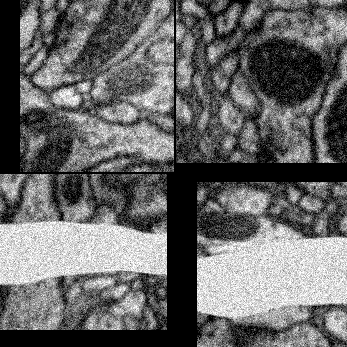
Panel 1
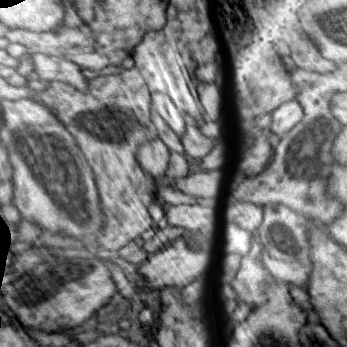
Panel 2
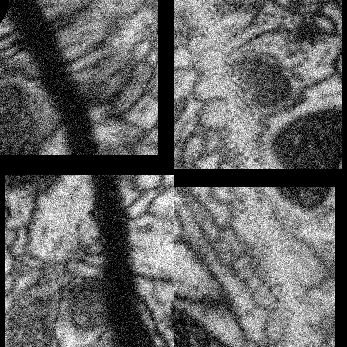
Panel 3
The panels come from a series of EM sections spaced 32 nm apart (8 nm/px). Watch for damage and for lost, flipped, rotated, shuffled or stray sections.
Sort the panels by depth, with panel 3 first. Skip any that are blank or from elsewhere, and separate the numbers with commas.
3, 1, 2

